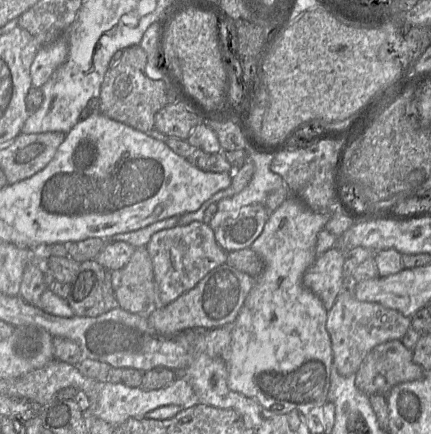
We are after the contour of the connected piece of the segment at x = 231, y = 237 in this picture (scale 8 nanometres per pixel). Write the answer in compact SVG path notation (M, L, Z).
M263 204L244 206L235 217L227 219L214 230L214 237L219 246L226 252L250 248L262 233L270 213Z

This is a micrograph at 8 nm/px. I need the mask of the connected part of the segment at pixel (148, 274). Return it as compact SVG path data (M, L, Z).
M136 248L129 262L122 269L111 271L111 276L119 307L147 316L154 292L153 266L147 248Z

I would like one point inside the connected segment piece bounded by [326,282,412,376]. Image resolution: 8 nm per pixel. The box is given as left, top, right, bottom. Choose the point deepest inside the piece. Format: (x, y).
(355, 327)

